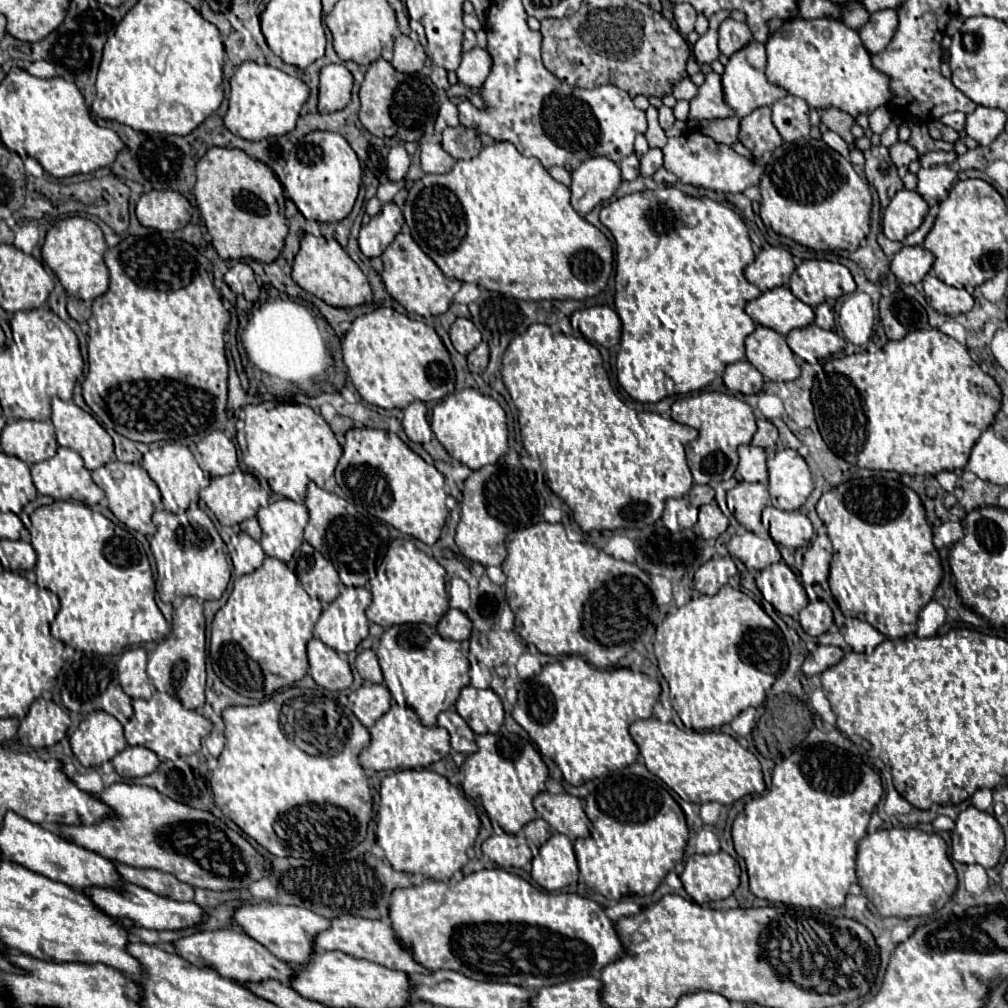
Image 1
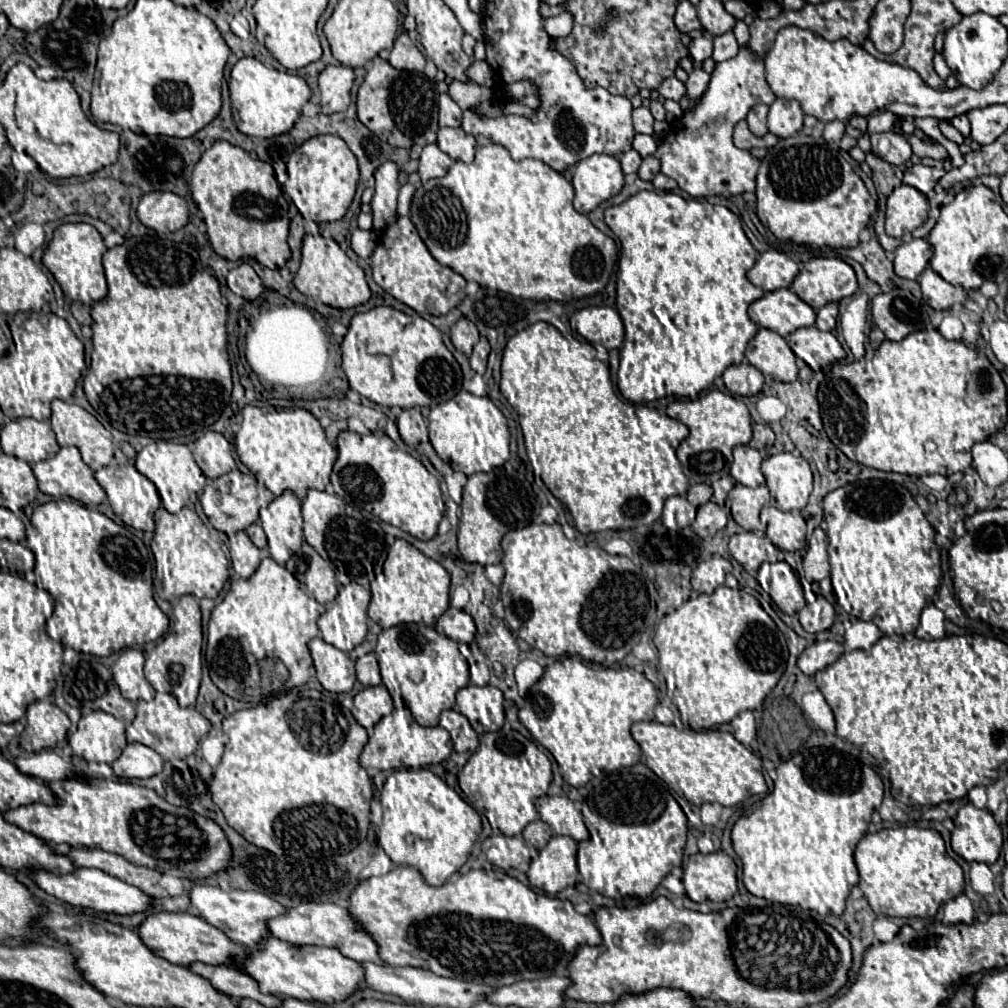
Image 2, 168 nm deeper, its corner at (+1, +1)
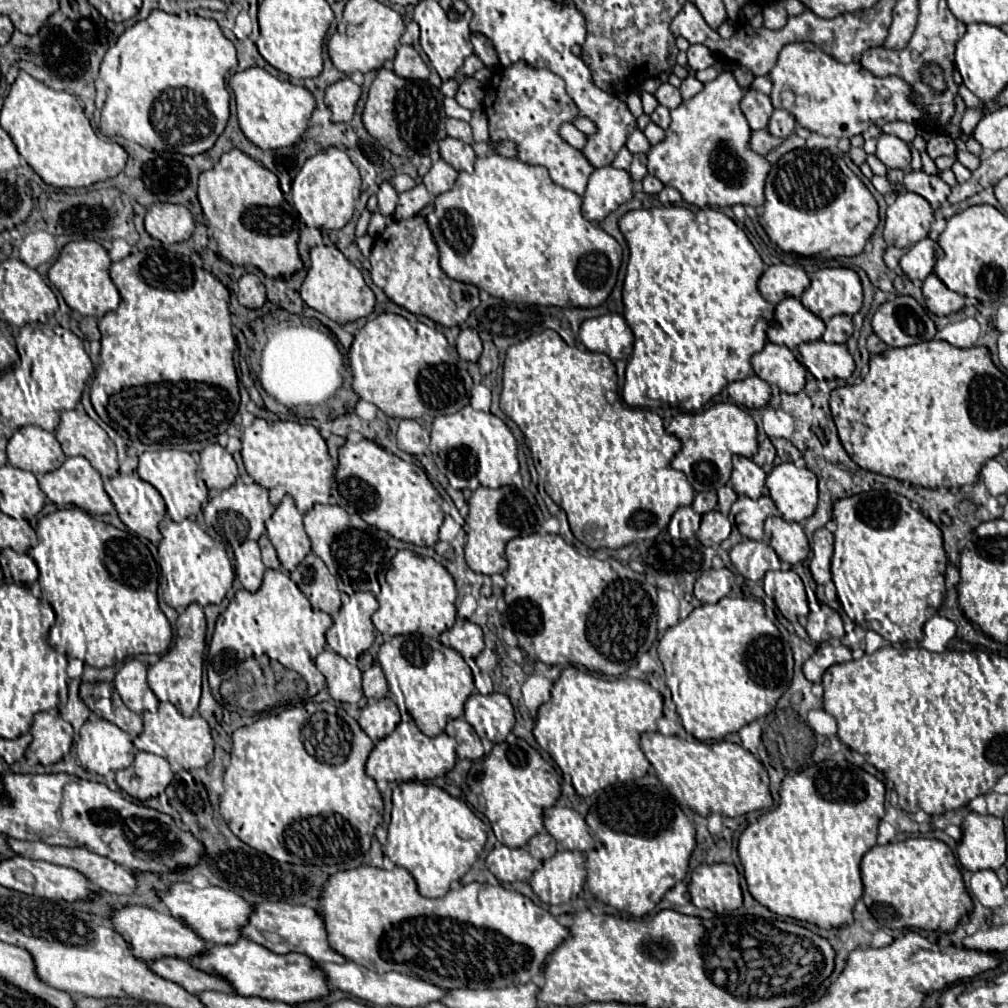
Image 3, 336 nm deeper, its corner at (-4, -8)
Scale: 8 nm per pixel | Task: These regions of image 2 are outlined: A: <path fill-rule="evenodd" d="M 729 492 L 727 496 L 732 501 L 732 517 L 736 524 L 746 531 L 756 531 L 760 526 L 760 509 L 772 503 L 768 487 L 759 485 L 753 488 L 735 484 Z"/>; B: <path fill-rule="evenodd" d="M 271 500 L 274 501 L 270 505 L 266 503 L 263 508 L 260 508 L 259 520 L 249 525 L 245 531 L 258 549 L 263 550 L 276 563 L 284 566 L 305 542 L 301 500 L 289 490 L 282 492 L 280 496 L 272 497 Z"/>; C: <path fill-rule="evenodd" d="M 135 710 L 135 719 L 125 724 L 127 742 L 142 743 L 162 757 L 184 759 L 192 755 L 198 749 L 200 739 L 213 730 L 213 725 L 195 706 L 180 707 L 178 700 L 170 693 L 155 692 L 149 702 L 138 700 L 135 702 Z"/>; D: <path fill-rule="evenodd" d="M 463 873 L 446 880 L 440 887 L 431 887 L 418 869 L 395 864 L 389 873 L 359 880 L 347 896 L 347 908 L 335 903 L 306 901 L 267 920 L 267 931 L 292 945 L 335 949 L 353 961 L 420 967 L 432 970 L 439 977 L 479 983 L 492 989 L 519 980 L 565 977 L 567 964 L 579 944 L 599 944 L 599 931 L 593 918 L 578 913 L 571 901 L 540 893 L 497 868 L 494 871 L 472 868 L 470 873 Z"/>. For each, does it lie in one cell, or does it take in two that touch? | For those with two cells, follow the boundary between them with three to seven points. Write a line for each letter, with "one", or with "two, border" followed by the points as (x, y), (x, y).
A: one
B: two, border (258, 521), (266, 537), (266, 551)
C: one
D: two, border (347, 908), (346, 911), (377, 946), (378, 958), (383, 963)

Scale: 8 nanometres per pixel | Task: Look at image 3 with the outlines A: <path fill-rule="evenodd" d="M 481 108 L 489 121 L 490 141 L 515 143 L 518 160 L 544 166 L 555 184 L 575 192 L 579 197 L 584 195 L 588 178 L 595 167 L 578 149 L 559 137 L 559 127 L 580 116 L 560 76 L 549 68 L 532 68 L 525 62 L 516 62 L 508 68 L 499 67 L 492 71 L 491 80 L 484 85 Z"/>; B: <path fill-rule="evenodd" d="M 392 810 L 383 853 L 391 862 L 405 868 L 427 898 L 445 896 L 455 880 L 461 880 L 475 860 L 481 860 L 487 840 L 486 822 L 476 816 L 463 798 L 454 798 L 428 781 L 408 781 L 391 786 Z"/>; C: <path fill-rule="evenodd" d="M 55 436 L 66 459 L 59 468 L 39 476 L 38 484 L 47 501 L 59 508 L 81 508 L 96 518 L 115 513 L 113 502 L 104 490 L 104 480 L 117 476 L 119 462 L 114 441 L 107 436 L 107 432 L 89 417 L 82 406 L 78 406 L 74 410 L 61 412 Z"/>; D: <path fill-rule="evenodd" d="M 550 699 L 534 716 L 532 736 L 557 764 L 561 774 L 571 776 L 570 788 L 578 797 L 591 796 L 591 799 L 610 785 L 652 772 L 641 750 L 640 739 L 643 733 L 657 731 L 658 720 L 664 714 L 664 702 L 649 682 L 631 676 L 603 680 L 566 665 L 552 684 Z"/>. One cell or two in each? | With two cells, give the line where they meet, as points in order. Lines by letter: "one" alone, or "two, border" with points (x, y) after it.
A: one
B: one
C: two, border (66, 457), (82, 455), (103, 480)
D: one

